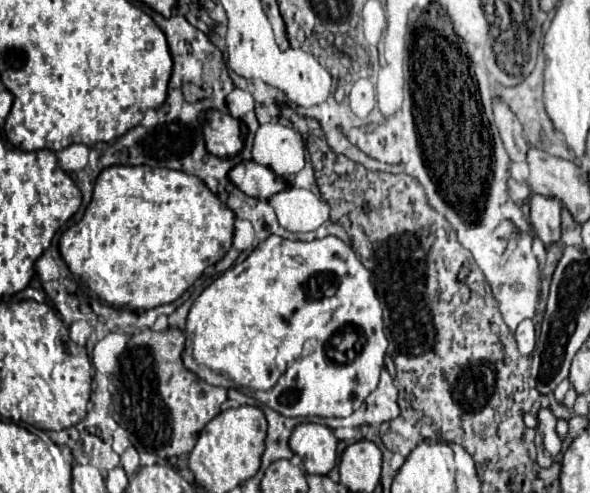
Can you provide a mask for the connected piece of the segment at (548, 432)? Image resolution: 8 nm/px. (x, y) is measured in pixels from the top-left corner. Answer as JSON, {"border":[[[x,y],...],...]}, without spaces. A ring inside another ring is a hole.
{"border":[[[540,407],[536,413],[538,427],[536,427],[536,449],[538,449],[538,463],[552,463],[560,453],[560,437],[556,433],[556,417],[548,407]]]}

